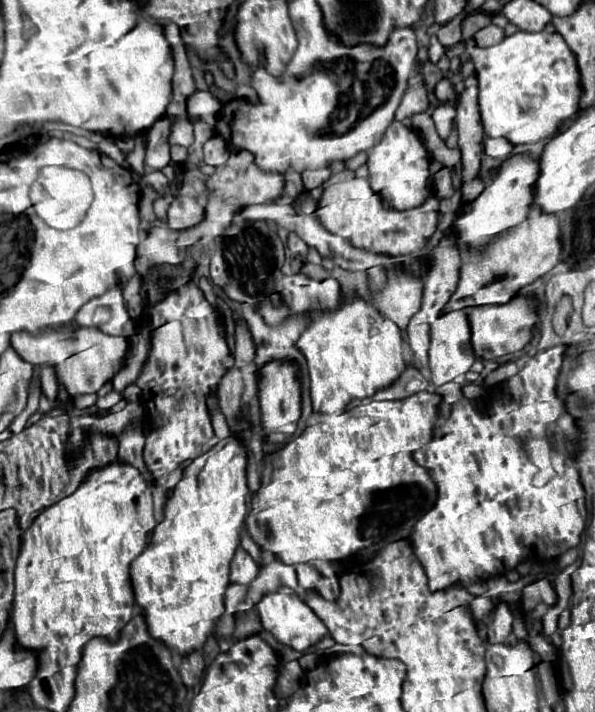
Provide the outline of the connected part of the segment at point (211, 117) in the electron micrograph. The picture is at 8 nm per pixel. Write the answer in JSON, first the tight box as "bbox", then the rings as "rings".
{"bbox":[187,91,221,127],"rings":[[[199,91],[199,93],[195,93],[195,97],[191,97],[191,101],[187,101],[187,109],[191,109],[191,117],[199,117],[201,121],[215,127],[215,123],[219,119],[221,103],[211,93]]]}

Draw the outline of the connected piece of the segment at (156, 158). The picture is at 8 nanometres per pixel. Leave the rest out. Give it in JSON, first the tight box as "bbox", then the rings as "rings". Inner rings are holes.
{"bbox":[145,117,173,169],"rings":[[[163,117],[159,119],[147,133],[149,143],[147,143],[147,155],[145,155],[145,165],[149,169],[163,169],[165,165],[169,165],[170,145],[167,143],[167,133],[171,127],[173,117]]]}

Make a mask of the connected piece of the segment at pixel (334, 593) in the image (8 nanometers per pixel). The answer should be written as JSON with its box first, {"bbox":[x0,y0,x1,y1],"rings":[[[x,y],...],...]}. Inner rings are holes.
{"bbox":[317,577,341,601],"rings":[[[323,577],[323,579],[317,583],[317,593],[321,593],[321,597],[325,597],[327,601],[335,601],[335,599],[339,597],[341,589],[339,589],[337,581],[331,581],[331,579],[325,579],[325,577]]]}

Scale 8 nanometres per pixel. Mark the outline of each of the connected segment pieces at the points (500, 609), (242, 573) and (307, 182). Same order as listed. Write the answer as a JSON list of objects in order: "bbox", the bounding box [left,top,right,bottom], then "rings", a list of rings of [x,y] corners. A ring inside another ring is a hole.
[{"bbox":[489,603,513,643],"rings":[[[497,603],[493,611],[493,623],[489,629],[489,641],[491,643],[505,643],[511,637],[511,625],[513,625],[513,613],[507,603]]]},{"bbox":[231,547,259,585],"rings":[[[239,547],[231,561],[231,583],[249,585],[257,577],[257,573],[259,573],[259,567],[255,565],[255,561],[249,557],[245,549]]]},{"bbox":[301,169,331,191],"rings":[[[317,169],[317,171],[303,171],[301,173],[301,179],[303,179],[303,187],[305,191],[311,191],[315,187],[321,187],[325,179],[331,177],[331,171],[329,169]]]}]

